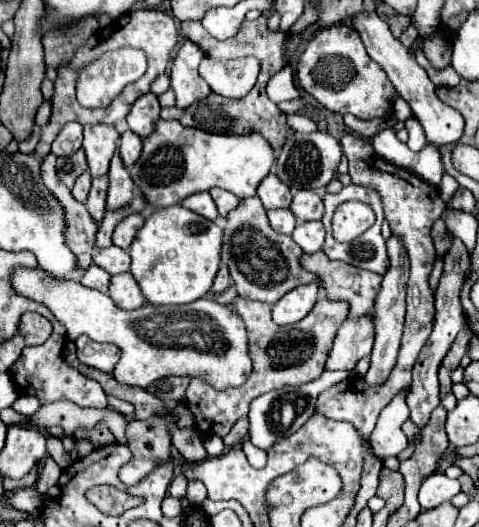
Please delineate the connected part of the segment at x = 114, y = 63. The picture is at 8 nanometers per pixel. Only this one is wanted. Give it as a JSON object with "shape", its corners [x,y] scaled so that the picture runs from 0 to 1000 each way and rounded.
{"shape":[[[223,99],[165,137],[161,190],[177,205],[219,205],[228,201],[228,194],[236,194],[236,186],[244,186],[244,178],[253,178],[253,171],[265,159],[290,152],[303,140],[303,133],[307,114],[299,99]]]}

